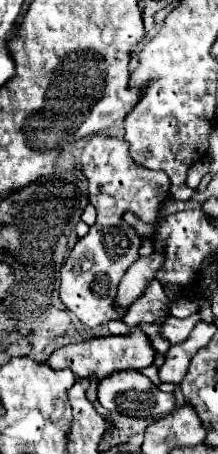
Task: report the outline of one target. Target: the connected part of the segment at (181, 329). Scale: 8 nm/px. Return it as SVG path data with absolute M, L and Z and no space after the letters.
M195 312L195 314L189 316L189 318L183 318L183 320L169 316L167 322L163 324L163 336L167 336L167 340L169 340L171 344L179 344L179 342L183 342L183 340L191 334L191 330L195 328L195 324L197 324L199 320L201 320L201 314L199 314L199 312Z

